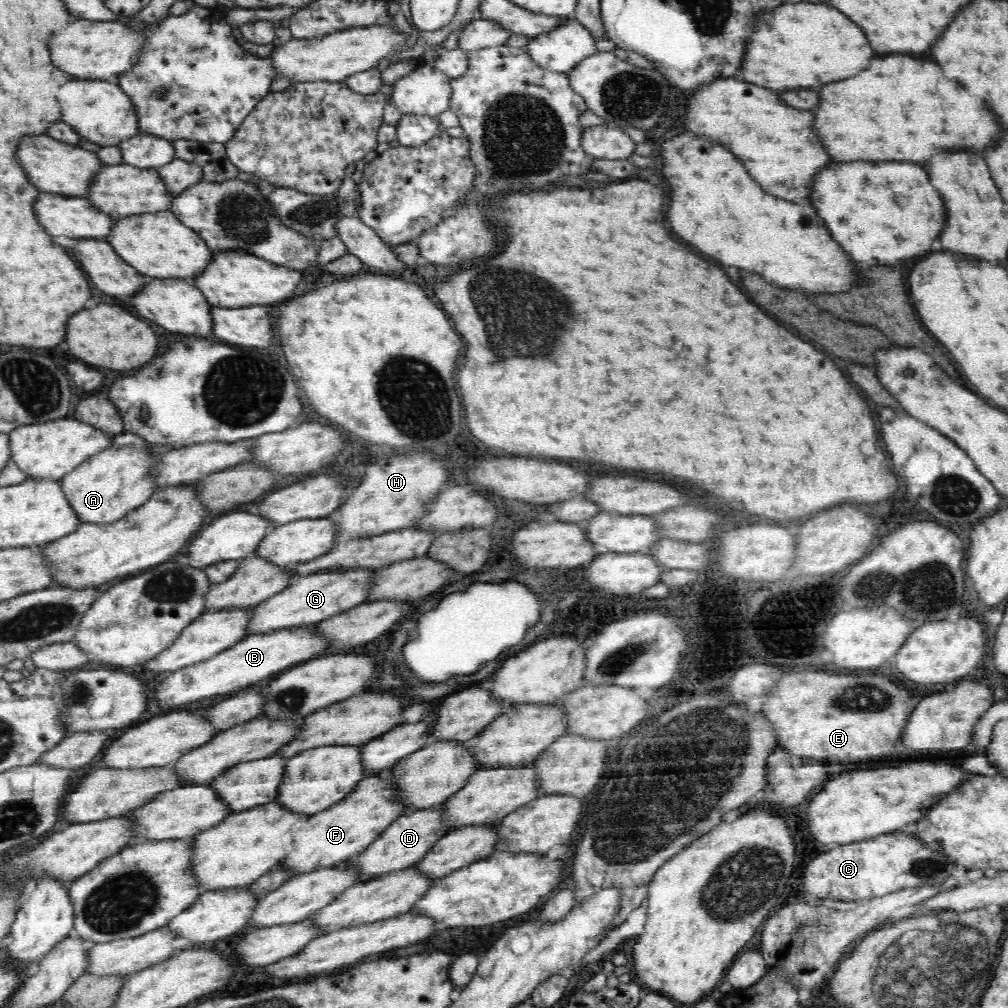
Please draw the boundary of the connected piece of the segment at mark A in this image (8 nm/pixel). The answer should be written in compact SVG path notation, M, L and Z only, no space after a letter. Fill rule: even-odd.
M109 446L86 462L67 472L59 481L59 490L80 523L112 523L148 500L154 490L148 468L152 455L138 447Z

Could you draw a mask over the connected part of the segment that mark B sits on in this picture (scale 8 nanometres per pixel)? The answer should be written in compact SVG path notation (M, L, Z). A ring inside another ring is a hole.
M304 626L276 631L270 635L248 635L211 659L172 672L172 676L168 676L164 682L153 686L154 698L160 708L170 710L170 708L196 704L210 696L228 694L232 690L242 690L242 688L248 688L250 684L256 684L276 674L278 670L286 670L292 664L312 658L314 654L322 652L322 646L324 646L322 639L314 638L314 635L310 634L309 627Z

